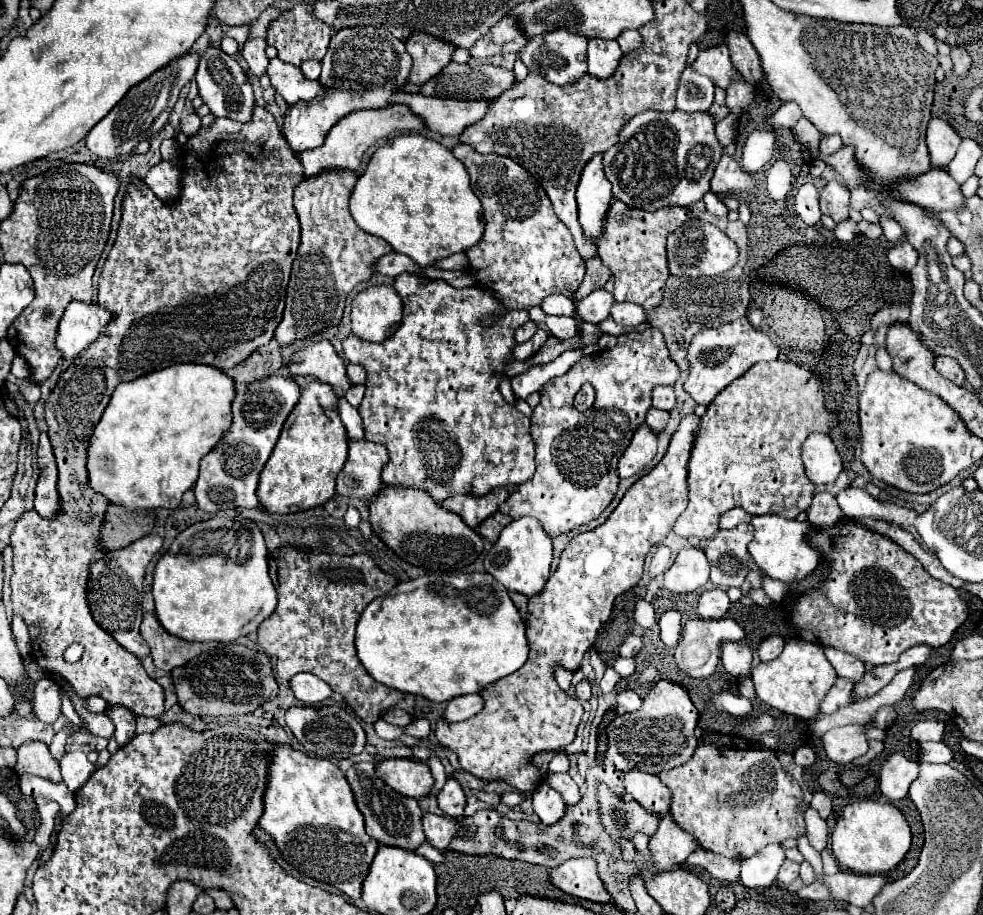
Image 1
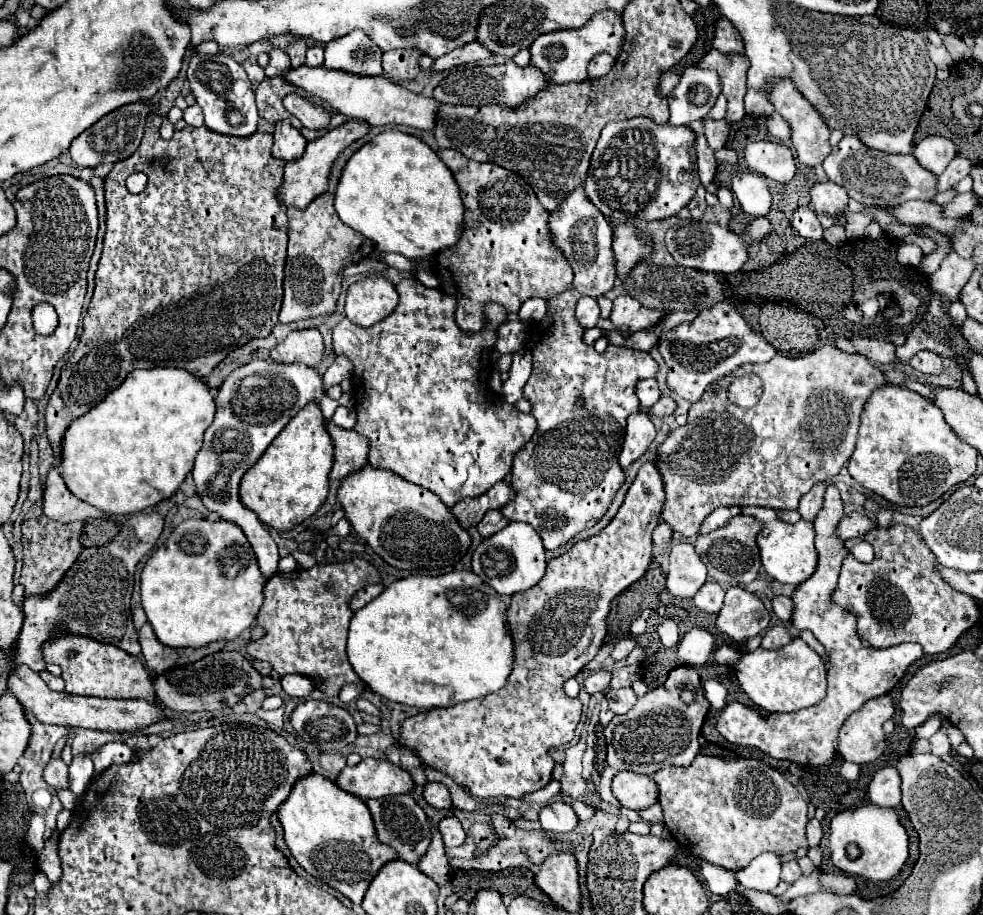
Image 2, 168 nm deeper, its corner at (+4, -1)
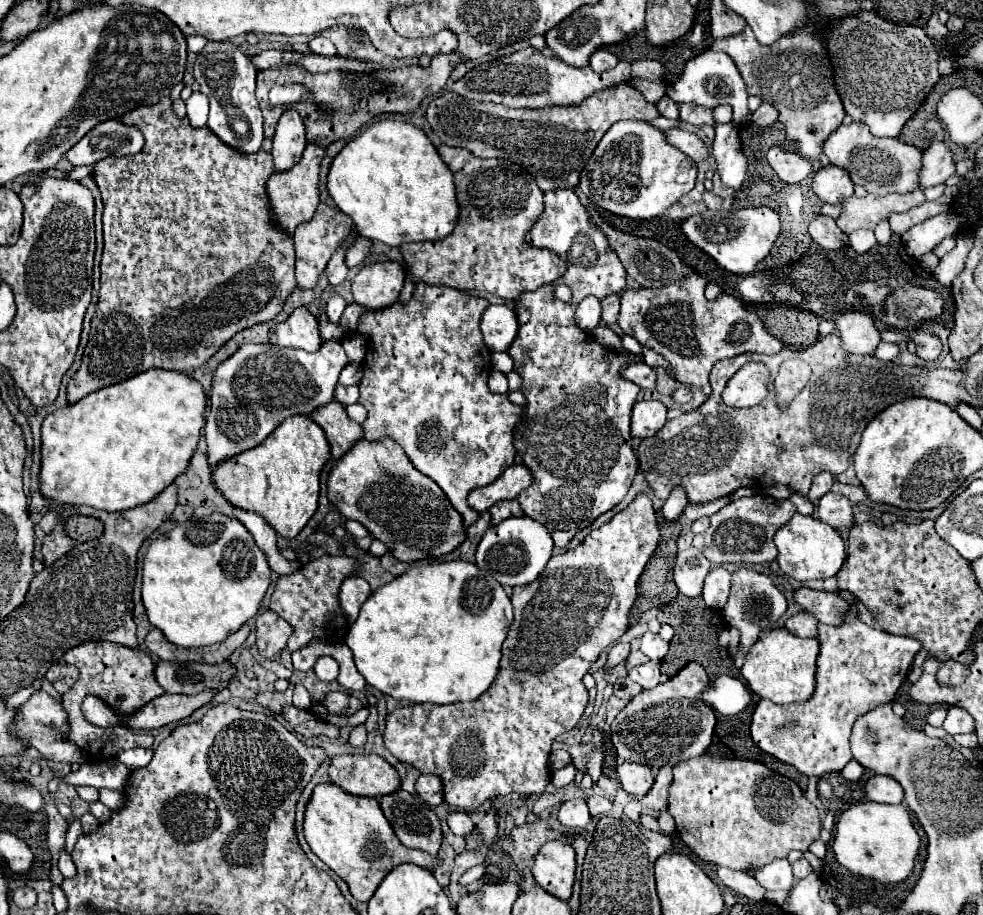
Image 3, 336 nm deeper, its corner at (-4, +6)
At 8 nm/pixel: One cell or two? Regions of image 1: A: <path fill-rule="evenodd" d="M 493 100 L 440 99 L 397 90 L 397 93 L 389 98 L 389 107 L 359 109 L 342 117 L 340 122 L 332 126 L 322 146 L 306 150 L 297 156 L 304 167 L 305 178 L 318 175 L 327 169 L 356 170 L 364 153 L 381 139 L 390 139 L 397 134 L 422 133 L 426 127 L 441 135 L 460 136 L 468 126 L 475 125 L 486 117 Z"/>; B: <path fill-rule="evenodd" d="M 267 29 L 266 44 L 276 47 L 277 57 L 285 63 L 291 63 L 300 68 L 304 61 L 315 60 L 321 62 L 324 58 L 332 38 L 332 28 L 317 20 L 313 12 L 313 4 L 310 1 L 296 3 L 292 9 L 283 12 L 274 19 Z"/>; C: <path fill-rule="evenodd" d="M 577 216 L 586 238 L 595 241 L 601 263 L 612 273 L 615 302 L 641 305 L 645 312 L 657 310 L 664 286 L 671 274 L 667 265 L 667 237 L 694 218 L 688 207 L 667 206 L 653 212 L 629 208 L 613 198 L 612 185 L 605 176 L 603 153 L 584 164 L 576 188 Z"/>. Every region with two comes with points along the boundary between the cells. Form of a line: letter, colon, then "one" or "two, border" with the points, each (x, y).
A: two, border (391, 104), (405, 104), (427, 126)
B: one
C: two, border (612, 197), (606, 209), (606, 214), (602, 219), (602, 231), (595, 242)

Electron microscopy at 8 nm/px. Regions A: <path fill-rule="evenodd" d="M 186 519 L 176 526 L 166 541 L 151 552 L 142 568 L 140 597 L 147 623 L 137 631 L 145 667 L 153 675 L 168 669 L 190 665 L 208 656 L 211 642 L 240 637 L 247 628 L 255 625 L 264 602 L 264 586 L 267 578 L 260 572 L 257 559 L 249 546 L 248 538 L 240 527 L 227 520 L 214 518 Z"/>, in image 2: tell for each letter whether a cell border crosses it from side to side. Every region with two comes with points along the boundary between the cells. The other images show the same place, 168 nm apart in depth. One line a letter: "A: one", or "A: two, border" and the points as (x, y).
A: two, border (147, 623), (155, 636), (169, 647), (199, 648), (203, 645), (206, 646)

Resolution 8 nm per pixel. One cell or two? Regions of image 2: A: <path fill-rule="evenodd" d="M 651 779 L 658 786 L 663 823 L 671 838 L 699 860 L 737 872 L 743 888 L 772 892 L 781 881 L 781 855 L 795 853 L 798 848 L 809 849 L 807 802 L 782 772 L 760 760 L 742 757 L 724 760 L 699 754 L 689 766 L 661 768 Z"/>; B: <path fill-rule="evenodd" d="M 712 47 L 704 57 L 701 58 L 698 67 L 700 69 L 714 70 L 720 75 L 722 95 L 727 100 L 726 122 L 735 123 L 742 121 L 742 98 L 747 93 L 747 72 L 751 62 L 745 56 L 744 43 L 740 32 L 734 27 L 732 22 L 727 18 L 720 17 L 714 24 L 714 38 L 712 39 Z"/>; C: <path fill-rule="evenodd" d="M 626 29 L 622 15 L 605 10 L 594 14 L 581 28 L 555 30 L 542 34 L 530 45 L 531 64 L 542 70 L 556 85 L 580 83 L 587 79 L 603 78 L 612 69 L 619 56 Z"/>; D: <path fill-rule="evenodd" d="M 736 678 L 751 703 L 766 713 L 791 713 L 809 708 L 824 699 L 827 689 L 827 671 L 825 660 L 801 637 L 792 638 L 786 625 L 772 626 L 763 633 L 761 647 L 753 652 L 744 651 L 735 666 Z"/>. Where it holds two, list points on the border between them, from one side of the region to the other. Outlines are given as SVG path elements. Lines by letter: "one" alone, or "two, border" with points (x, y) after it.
A: two, border (780, 855), (769, 851), (760, 853), (737, 872)
B: two, border (713, 49), (718, 49), (723, 53), (744, 53)
C: two, border (615, 58), (606, 52), (596, 54), (587, 64), (587, 78)
D: two, border (793, 638), (788, 643), (775, 649), (761, 647)

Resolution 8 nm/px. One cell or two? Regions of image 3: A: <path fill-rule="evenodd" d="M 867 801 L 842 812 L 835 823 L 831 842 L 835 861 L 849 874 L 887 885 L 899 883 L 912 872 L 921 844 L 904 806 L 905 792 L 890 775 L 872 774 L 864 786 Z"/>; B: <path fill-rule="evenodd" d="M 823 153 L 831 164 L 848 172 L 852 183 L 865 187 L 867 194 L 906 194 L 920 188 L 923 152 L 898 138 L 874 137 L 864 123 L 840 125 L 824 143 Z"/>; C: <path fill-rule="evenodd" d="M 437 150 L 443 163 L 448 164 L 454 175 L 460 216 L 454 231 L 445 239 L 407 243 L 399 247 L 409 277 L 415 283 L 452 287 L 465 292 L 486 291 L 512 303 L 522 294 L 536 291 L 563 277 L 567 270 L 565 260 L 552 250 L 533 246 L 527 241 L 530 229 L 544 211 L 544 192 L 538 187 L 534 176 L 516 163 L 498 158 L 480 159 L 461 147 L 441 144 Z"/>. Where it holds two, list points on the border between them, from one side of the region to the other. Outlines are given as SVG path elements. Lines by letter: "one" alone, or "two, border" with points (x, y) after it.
A: two, border (867, 800), (885, 803), (903, 804)
B: one
C: one

